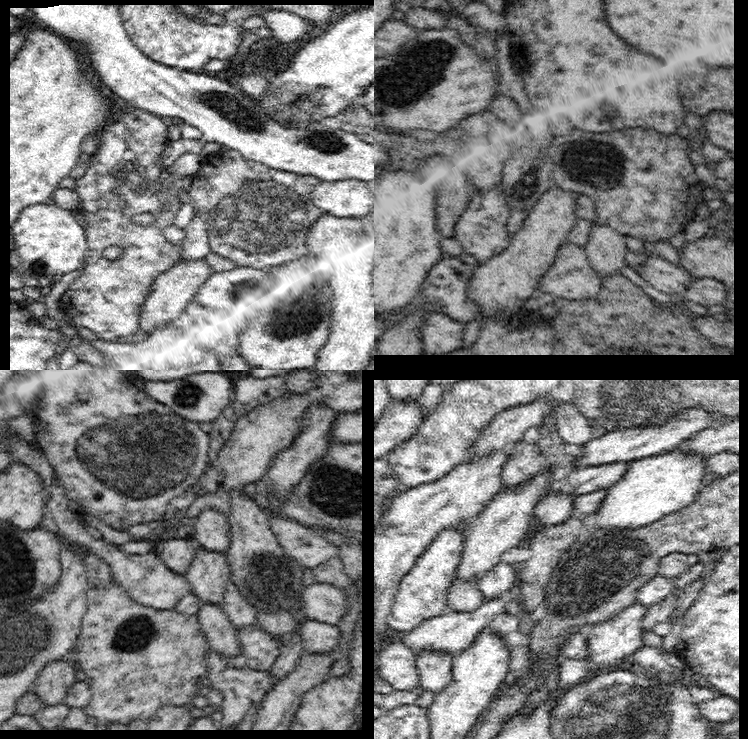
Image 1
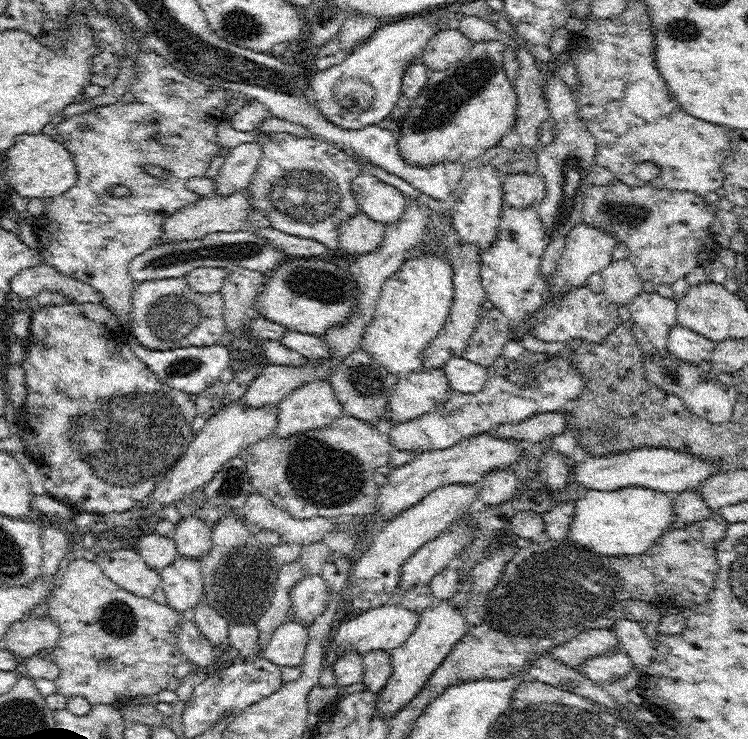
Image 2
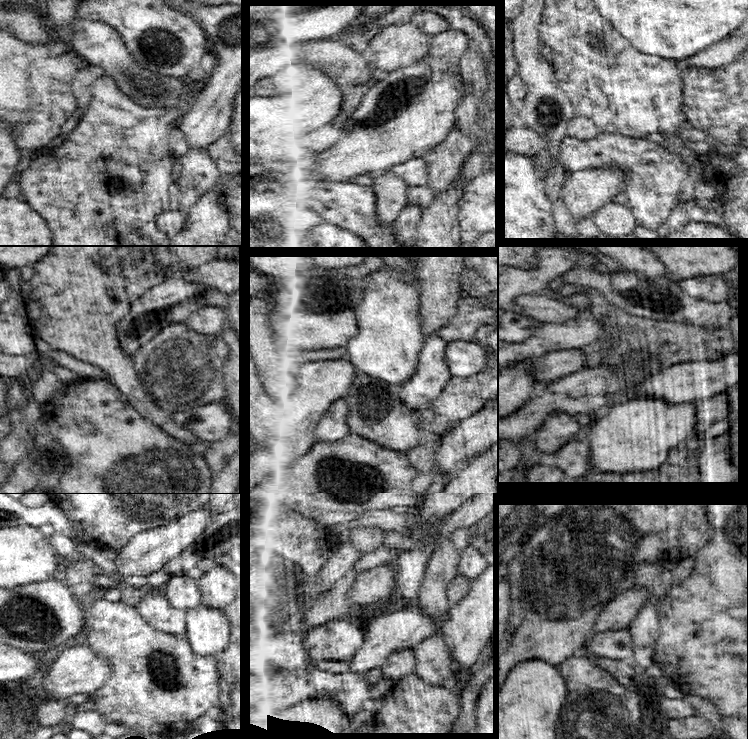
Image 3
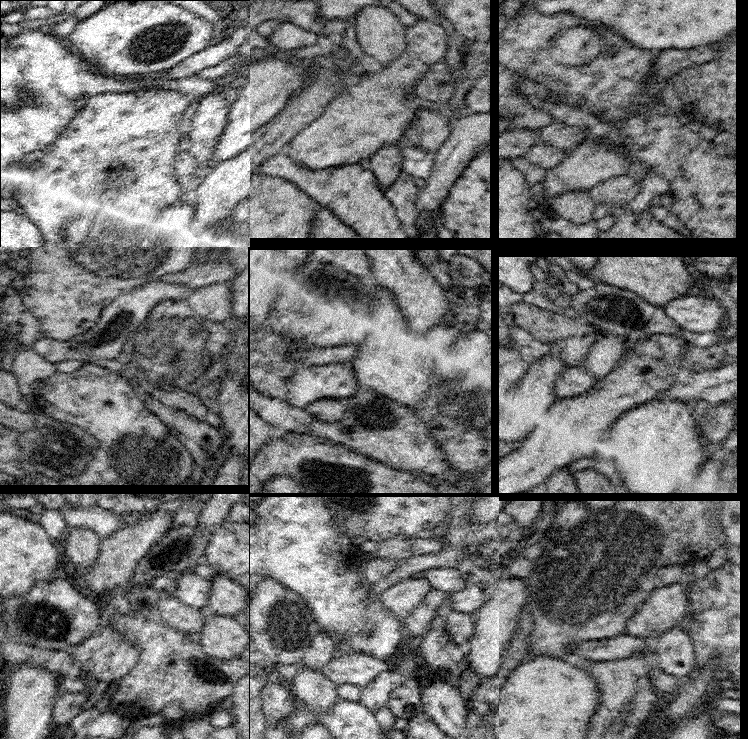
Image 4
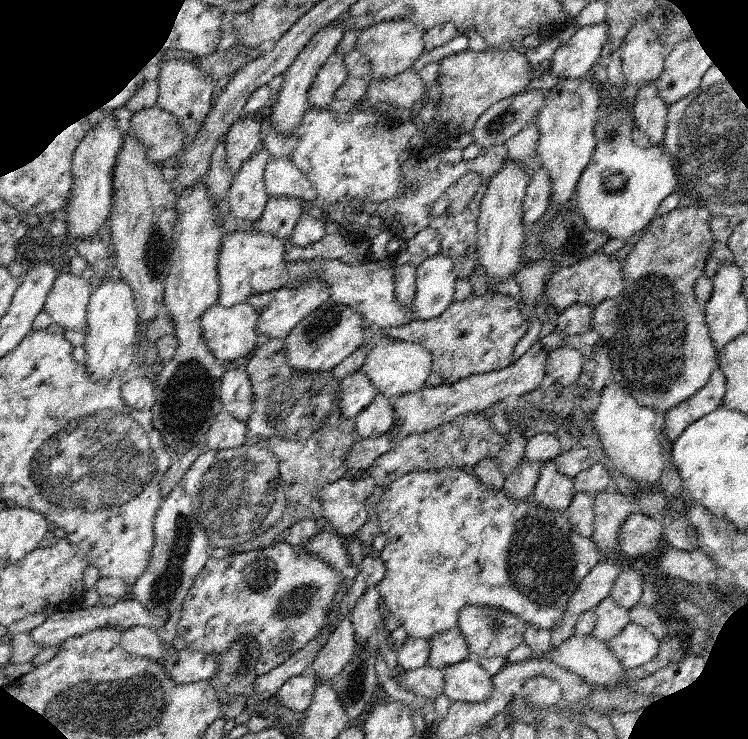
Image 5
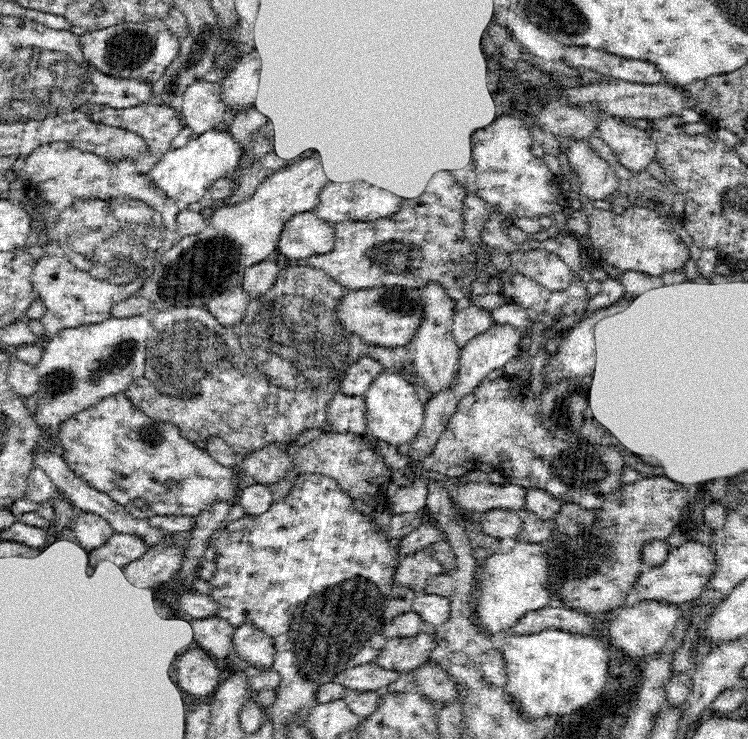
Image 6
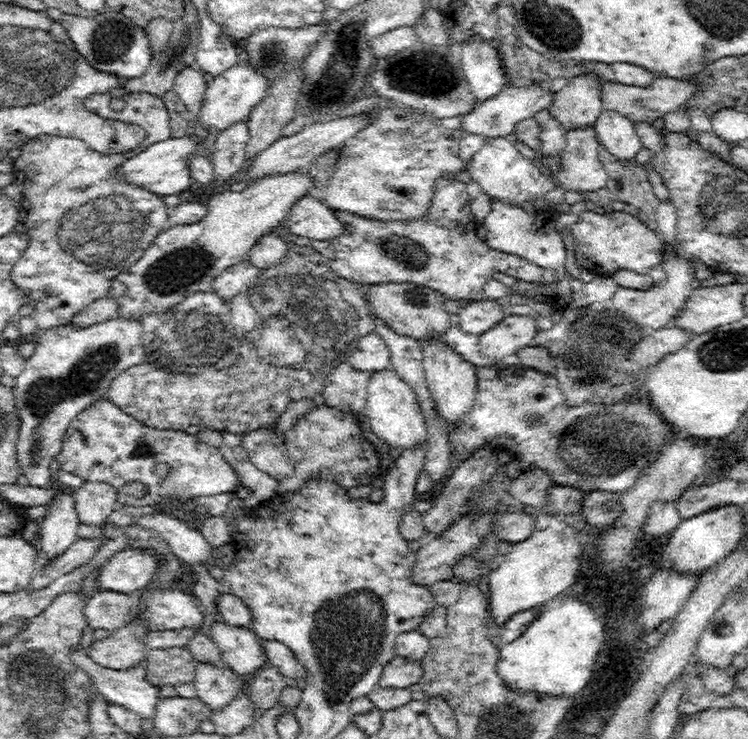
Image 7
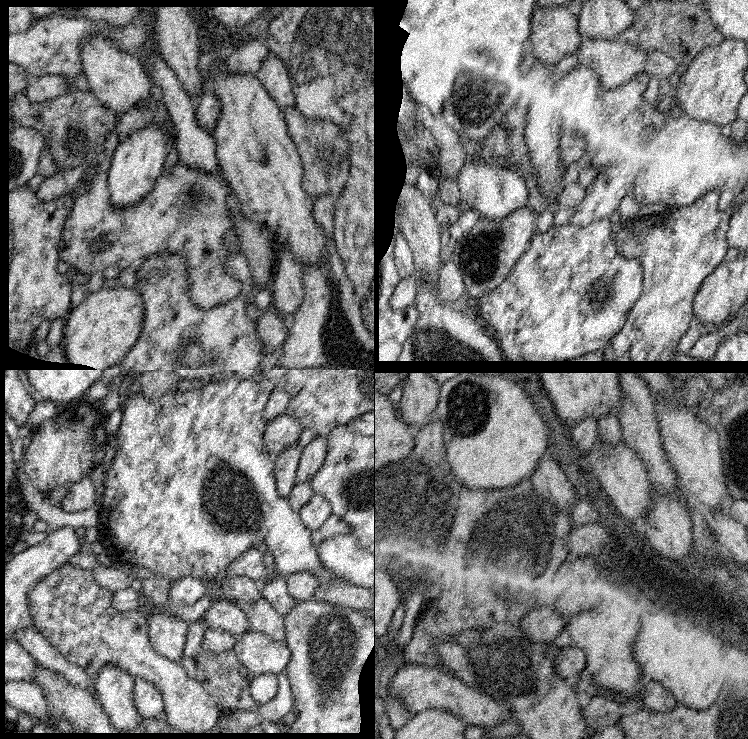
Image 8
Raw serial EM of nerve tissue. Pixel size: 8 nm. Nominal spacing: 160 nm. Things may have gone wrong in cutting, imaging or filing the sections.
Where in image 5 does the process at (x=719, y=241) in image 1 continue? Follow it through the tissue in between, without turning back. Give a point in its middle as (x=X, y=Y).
(x=471, y=82)

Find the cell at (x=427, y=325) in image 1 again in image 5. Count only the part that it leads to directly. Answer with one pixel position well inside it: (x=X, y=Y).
(x=436, y=277)

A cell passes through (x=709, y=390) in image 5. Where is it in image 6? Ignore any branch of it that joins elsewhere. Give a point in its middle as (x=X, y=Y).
(x=546, y=619)

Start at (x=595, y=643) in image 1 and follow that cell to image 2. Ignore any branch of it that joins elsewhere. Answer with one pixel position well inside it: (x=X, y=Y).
(x=593, y=643)

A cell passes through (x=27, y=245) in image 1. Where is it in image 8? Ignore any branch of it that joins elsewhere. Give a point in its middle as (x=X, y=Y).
(x=99, y=334)

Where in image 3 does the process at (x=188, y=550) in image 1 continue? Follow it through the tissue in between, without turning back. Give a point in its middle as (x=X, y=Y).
(x=183, y=592)

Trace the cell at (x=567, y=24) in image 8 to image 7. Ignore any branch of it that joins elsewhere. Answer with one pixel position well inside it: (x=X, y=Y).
(x=581, y=103)

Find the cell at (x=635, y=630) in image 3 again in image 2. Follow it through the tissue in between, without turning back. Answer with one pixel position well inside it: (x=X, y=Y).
(x=634, y=643)

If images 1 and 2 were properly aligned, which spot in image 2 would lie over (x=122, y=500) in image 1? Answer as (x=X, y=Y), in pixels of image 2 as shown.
(x=106, y=492)

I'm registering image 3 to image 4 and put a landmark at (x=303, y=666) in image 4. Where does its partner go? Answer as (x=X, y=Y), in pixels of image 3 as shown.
(x=278, y=648)

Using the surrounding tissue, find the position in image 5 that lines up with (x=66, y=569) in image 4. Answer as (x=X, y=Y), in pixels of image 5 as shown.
(x=301, y=729)

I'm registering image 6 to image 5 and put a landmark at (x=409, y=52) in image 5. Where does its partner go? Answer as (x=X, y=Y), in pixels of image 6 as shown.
(x=632, y=175)

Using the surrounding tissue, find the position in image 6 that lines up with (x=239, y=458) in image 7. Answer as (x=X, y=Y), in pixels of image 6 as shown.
(x=245, y=475)

